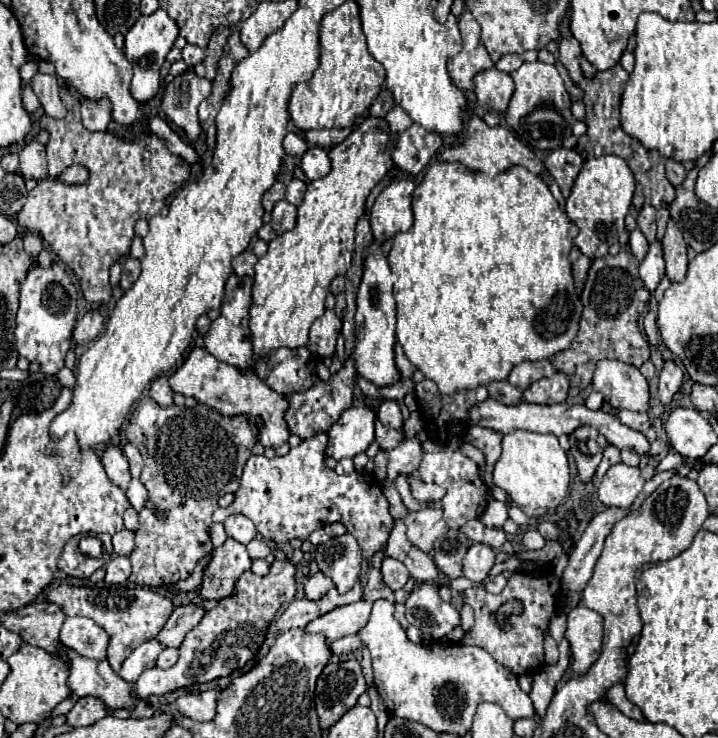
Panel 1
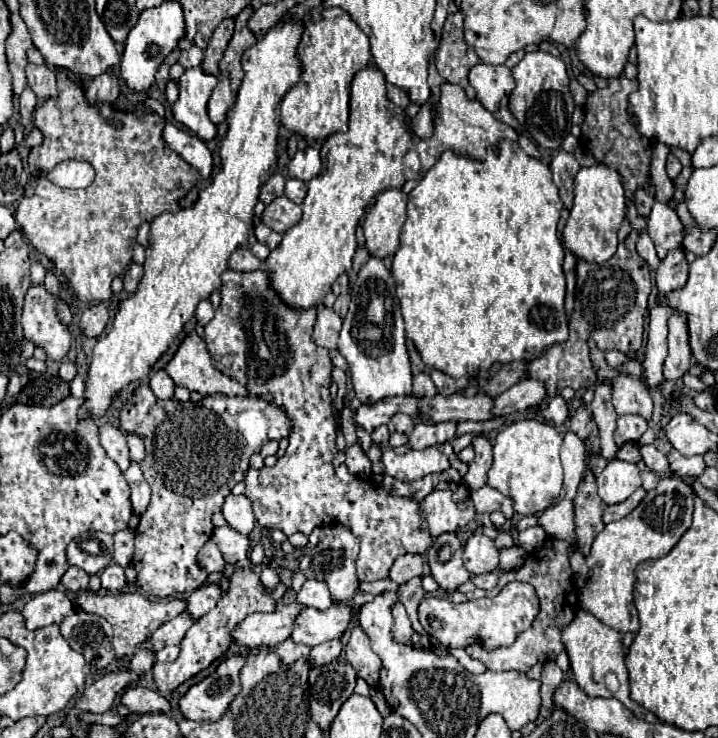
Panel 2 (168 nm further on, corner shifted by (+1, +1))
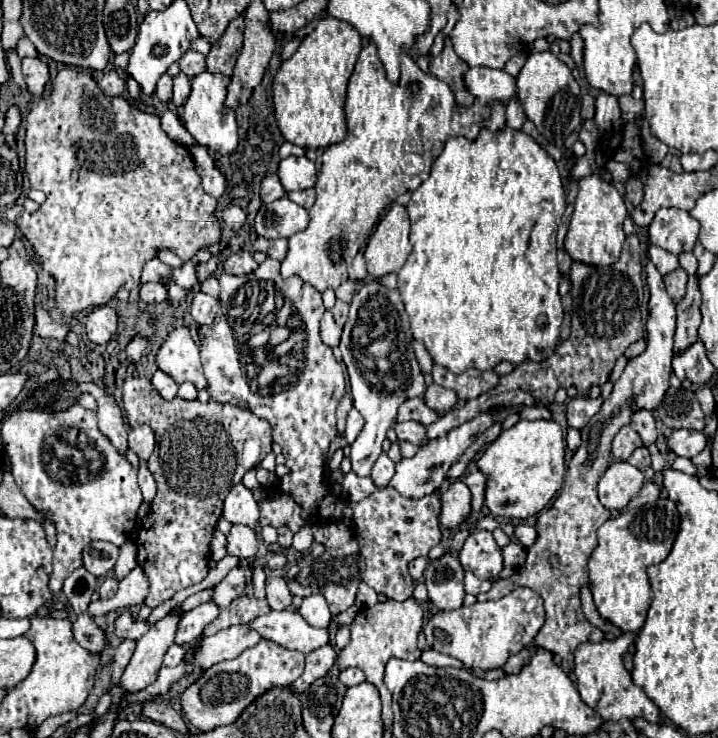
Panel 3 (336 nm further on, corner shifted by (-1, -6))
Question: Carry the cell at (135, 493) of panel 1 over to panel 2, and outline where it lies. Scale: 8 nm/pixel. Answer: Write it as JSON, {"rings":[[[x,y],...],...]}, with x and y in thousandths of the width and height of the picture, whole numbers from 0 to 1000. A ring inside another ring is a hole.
{"rings":[[[182,627],[182,633],[180,633],[171,644],[174,644],[174,649],[177,649],[180,660],[182,660],[185,695],[188,695],[188,698],[202,695],[202,690],[205,690],[205,684],[208,684],[208,671],[210,671],[210,665],[208,665],[208,657],[205,657],[205,652],[202,652],[194,630],[191,630],[191,627]]]}

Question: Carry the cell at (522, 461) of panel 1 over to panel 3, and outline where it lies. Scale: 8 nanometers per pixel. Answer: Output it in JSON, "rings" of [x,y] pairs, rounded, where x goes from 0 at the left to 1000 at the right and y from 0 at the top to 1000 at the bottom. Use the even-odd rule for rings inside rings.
{"rings":[[[723,569],[717,577],[701,583],[698,591],[675,607],[675,612],[664,623],[664,634],[678,648],[675,686],[687,699],[712,705],[731,705],[737,699],[745,699],[784,659],[784,585],[770,569]]]}

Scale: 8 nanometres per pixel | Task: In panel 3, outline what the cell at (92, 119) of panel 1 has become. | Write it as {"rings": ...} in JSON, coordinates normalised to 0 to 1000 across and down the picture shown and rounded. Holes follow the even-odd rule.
{"rings":[[[152,95],[143,100],[143,106],[138,108],[141,122],[146,125],[146,130],[157,133],[157,130],[169,130],[174,122],[174,111],[166,106],[166,100],[160,95]]]}

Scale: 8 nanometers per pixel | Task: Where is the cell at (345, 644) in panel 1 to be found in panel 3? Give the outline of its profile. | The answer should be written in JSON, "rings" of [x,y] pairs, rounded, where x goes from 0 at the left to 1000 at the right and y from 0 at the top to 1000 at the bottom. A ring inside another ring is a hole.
{"rings":[[[453,873],[453,875],[442,878],[442,881],[430,883],[430,886],[428,886],[428,897],[425,897],[422,913],[403,930],[405,938],[419,940],[419,938],[425,938],[442,919],[453,916],[453,913],[458,911],[458,905],[464,902],[467,889],[469,889],[469,886],[467,886],[467,881],[461,878],[461,873]]]}

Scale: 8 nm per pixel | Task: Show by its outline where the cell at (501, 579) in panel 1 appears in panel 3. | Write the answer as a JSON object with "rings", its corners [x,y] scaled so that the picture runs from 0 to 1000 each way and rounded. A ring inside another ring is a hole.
{"rings":[[[648,775],[645,791],[648,791],[648,802],[650,805],[659,805],[659,808],[664,808],[667,802],[678,802],[684,797],[684,789],[681,786],[667,786],[659,775]]]}

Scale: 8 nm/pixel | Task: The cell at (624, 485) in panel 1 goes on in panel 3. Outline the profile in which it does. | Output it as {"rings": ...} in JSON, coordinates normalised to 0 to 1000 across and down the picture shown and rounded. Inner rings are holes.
{"rings":[[[857,626],[834,650],[834,678],[851,691],[868,691],[879,675],[884,675],[896,659],[896,640],[876,626]]]}

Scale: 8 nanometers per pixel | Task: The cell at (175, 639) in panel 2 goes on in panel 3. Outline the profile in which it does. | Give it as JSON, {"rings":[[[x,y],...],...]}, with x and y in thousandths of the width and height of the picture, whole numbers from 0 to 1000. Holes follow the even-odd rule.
{"rings":[[[286,816],[280,821],[258,829],[249,843],[244,870],[255,873],[255,875],[266,875],[269,870],[274,870],[283,859],[283,851],[288,846],[294,846],[305,835],[305,829],[308,829],[308,824],[299,816]]]}

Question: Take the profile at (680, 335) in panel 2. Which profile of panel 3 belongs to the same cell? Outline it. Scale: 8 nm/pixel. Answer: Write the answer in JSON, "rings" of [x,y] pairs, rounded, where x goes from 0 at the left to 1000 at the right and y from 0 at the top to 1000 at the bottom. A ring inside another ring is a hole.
{"rings":[[[962,371],[957,382],[957,398],[943,412],[943,447],[940,447],[940,477],[954,474],[954,469],[971,461],[971,444],[976,439],[976,393],[974,374]]]}

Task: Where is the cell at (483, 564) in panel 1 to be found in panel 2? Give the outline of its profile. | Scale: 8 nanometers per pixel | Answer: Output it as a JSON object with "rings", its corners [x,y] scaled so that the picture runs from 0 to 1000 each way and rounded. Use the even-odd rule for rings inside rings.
{"rings":[[[659,722],[648,736],[645,763],[656,779],[689,774],[695,766],[695,744],[678,725]]]}

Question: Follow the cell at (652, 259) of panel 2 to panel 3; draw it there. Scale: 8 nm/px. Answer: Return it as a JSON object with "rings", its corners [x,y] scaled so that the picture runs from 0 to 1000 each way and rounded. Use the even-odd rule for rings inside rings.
{"rings":[[[904,333],[904,350],[912,355],[912,360],[921,371],[932,371],[940,363],[946,363],[946,350],[918,333]]]}

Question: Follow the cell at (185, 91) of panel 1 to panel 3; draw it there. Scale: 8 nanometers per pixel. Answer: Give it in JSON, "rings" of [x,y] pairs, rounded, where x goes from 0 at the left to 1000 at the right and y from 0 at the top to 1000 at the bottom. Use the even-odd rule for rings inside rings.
{"rings":[[[280,98],[277,103],[272,103],[266,108],[266,127],[258,138],[258,173],[280,198],[286,198],[308,211],[322,211],[333,198],[327,149],[313,146],[316,114],[319,114],[319,103],[313,103],[313,100]]]}

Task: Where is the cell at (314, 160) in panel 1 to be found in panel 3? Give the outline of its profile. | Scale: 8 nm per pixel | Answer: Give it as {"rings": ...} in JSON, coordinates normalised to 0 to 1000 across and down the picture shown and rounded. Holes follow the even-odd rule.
{"rings":[[[403,211],[389,220],[386,238],[389,238],[397,260],[408,260],[408,257],[425,257],[425,255],[439,252],[442,230],[430,214]]]}

